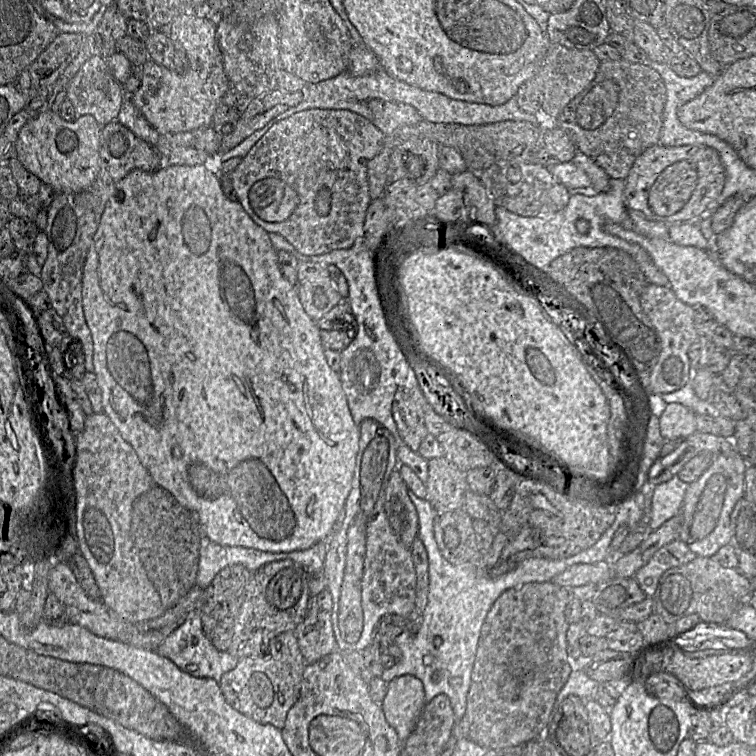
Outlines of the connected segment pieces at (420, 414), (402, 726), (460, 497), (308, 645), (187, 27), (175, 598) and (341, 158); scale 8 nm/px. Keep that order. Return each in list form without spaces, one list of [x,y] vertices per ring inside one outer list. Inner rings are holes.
[[[398,386],[392,402],[392,416],[404,444],[417,452],[428,435],[425,425],[425,397],[418,386]]]
[[[406,674],[388,683],[382,709],[400,740],[405,741],[410,736],[424,706],[424,686],[417,677]]]
[[[445,457],[428,460],[426,499],[438,513],[463,508],[468,490],[466,474]]]
[[[320,610],[315,616],[306,616],[294,630],[306,664],[338,651],[331,619],[331,612]]]
[[[183,13],[160,29],[175,47],[185,52],[189,70],[185,74],[177,74],[149,59],[142,65],[139,88],[129,95],[136,108],[159,134],[187,132],[212,125],[214,112],[231,85],[216,39],[216,20],[195,13]]]
[[[154,485],[133,502],[130,532],[134,547],[162,604],[166,609],[174,606],[196,585],[201,538],[197,516],[180,505],[169,491]]]
[[[307,109],[300,111],[272,125],[266,133],[252,146],[249,152],[242,157],[242,161],[231,173],[232,183],[237,199],[252,220],[268,233],[277,233],[283,236],[298,252],[304,255],[321,255],[337,249],[349,248],[353,243],[364,236],[364,222],[366,211],[372,199],[369,194],[367,179],[367,165],[387,144],[387,137],[365,117],[349,110]],[[321,189],[328,189],[331,193],[330,211],[320,216],[315,209],[315,200]]]

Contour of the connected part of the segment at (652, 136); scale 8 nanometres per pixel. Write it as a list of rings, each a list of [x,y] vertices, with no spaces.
[[[623,59],[600,62],[595,78],[553,122],[554,126],[564,130],[577,149],[600,166],[610,179],[626,179],[638,156],[659,143],[665,103],[664,81],[648,63],[631,63]]]

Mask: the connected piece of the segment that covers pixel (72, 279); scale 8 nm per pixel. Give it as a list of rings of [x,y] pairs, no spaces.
[[[118,120],[102,126],[99,157],[99,173],[91,186],[76,193],[55,192],[47,209],[44,231],[48,239],[48,255],[40,274],[42,290],[47,293],[51,307],[61,317],[67,334],[81,343],[86,371],[93,371],[93,341],[83,313],[82,276],[93,236],[107,201],[115,194],[116,184],[133,170],[156,171],[164,162],[153,146],[137,137]]]

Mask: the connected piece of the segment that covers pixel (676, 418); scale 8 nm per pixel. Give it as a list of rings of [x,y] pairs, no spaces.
[[[669,403],[659,417],[659,428],[666,440],[682,440],[697,431],[696,414],[679,403]]]

